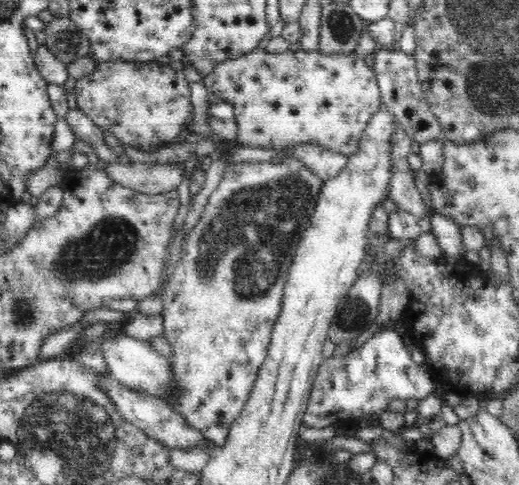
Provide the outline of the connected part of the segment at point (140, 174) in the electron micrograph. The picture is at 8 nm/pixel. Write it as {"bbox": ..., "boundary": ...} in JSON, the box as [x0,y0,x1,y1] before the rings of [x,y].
{"bbox":[101,161,185,195],"boundary":[[[130,161],[130,163],[114,162],[114,165],[101,167],[116,184],[148,195],[176,190],[176,187],[184,181],[185,173],[185,167],[178,163],[162,165],[154,162],[153,165],[142,161],[137,163]]]}

